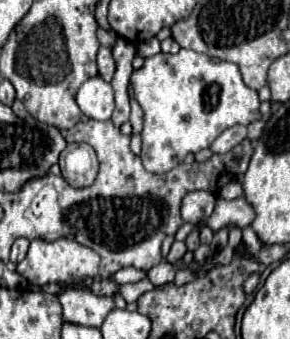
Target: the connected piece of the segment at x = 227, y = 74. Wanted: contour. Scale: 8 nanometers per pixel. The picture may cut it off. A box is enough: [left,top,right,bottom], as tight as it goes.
[131,50,261,172]

